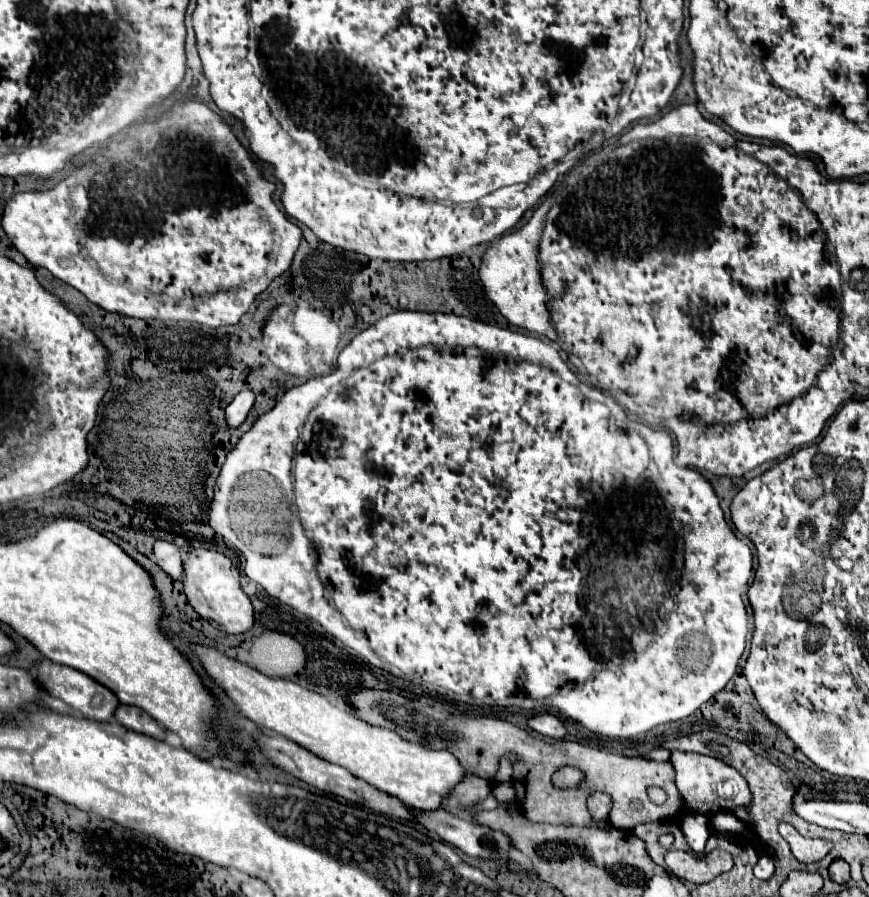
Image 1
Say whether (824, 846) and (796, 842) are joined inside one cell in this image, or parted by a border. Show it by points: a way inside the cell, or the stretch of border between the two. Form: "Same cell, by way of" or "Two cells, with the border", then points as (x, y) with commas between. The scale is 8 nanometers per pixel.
Same cell, by way of (810, 852)

